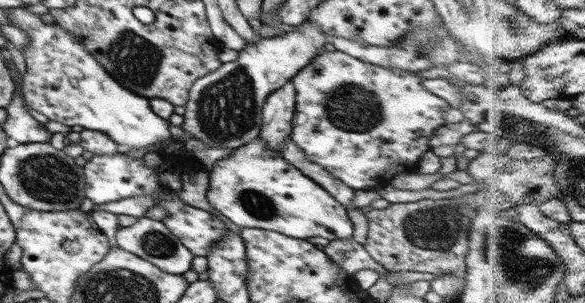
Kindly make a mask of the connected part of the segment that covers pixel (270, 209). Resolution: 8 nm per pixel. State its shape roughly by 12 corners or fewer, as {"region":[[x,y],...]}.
{"region":[[260,137],[215,162],[242,228],[353,236],[344,206]]}

